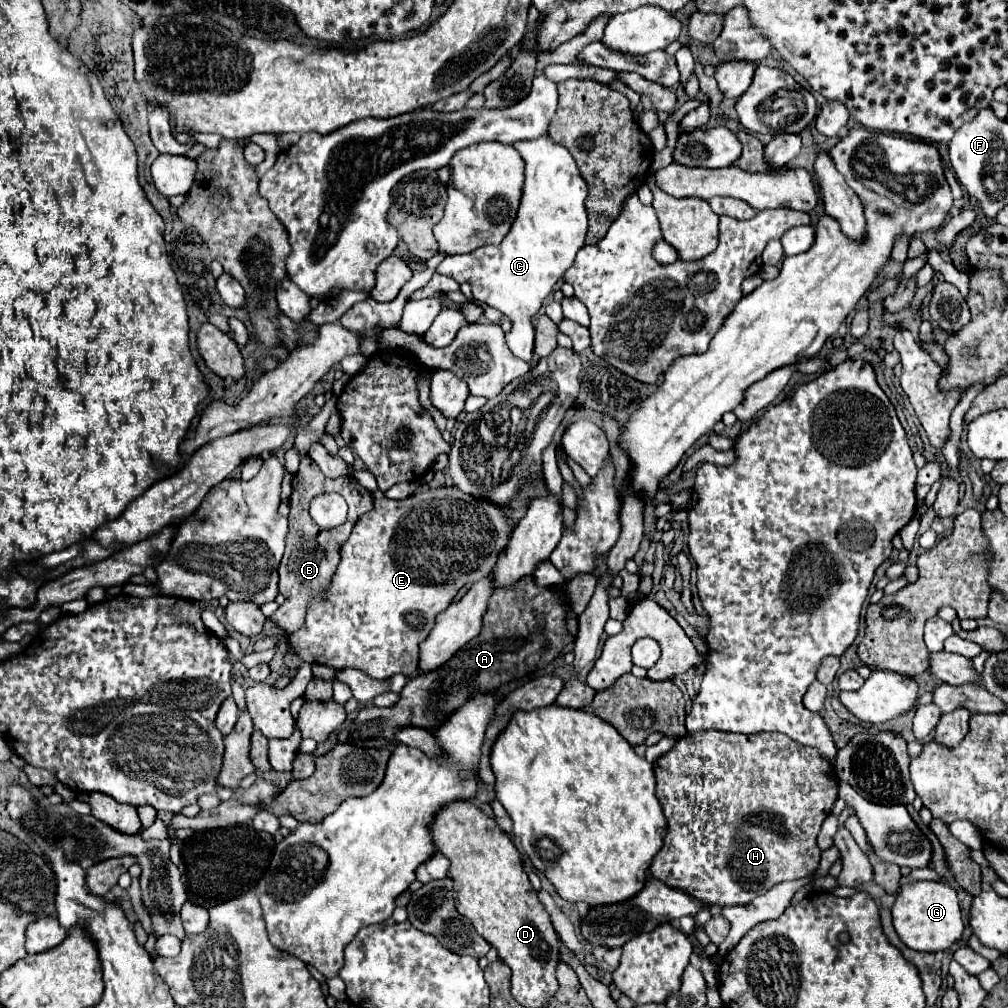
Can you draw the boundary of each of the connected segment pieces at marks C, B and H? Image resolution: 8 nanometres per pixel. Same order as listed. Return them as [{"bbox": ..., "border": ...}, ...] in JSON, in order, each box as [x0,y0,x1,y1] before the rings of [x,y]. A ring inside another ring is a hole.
[{"bbox":[436,135,588,363],"border":[[[548,135],[516,141],[514,149],[526,163],[526,181],[520,209],[508,235],[498,247],[478,247],[468,255],[446,257],[436,271],[452,277],[460,285],[470,283],[474,299],[502,311],[502,315],[512,321],[512,331],[506,335],[510,351],[530,363],[534,349],[534,317],[542,301],[552,293],[556,281],[574,263],[580,247],[584,247],[588,229],[584,201],[588,185],[568,149]]]},{"bbox":[254,455,372,652],"border":[[[306,455],[300,461],[300,467],[292,479],[294,493],[290,497],[290,515],[288,515],[288,535],[286,535],[286,551],[280,561],[278,573],[280,573],[280,593],[286,597],[284,605],[278,607],[274,615],[270,615],[270,621],[278,625],[280,635],[278,637],[266,637],[259,639],[254,645],[254,651],[260,652],[271,649],[280,641],[292,635],[294,631],[304,627],[306,621],[306,609],[316,595],[328,589],[332,583],[332,577],[336,573],[336,567],[340,563],[340,547],[342,543],[350,537],[352,527],[356,525],[358,517],[364,515],[366,511],[372,509],[372,493],[366,491],[354,477],[338,477],[338,479],[328,479],[322,475],[320,467]],[[338,491],[344,495],[348,503],[348,519],[346,523],[334,527],[334,529],[318,529],[318,525],[310,519],[310,501],[316,495]]]},{"bbox":[650,731,838,907],"border":[[[698,731],[698,733],[684,735],[684,739],[680,739],[672,751],[662,755],[654,763],[654,775],[658,781],[656,797],[668,819],[668,835],[664,837],[664,847],[654,857],[650,871],[652,871],[652,877],[660,879],[662,883],[666,883],[674,889],[680,889],[680,891],[688,891],[688,895],[696,895],[696,899],[704,899],[706,903],[712,903],[718,907],[730,907],[730,905],[750,903],[754,897],[764,895],[774,885],[778,885],[782,881],[806,877],[818,869],[820,849],[816,845],[816,835],[820,831],[822,821],[830,815],[834,801],[838,799],[838,777],[836,777],[832,763],[828,759],[824,759],[816,747],[796,743],[796,741],[788,739],[788,735],[778,735],[778,733],[742,735],[742,733],[724,733],[724,731]]]}]

